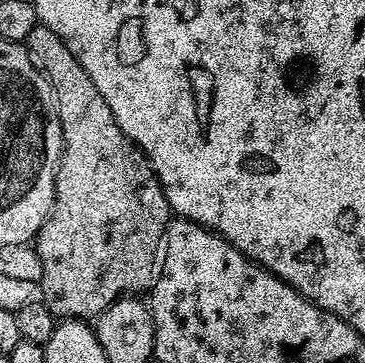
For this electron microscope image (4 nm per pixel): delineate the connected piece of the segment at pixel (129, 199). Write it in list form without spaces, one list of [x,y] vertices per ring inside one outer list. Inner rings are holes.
[[[37,24],[22,45],[28,51],[30,64],[52,88],[64,137],[64,151],[56,169],[56,199],[34,239],[34,249],[42,264],[42,301],[57,319],[95,320],[119,298],[139,295],[139,290],[151,291],[160,274],[164,231],[170,221],[168,198],[148,157],[118,128],[110,104],[106,104],[94,80],[86,76],[86,68],[74,60],[74,52],[66,48],[59,36]]]

